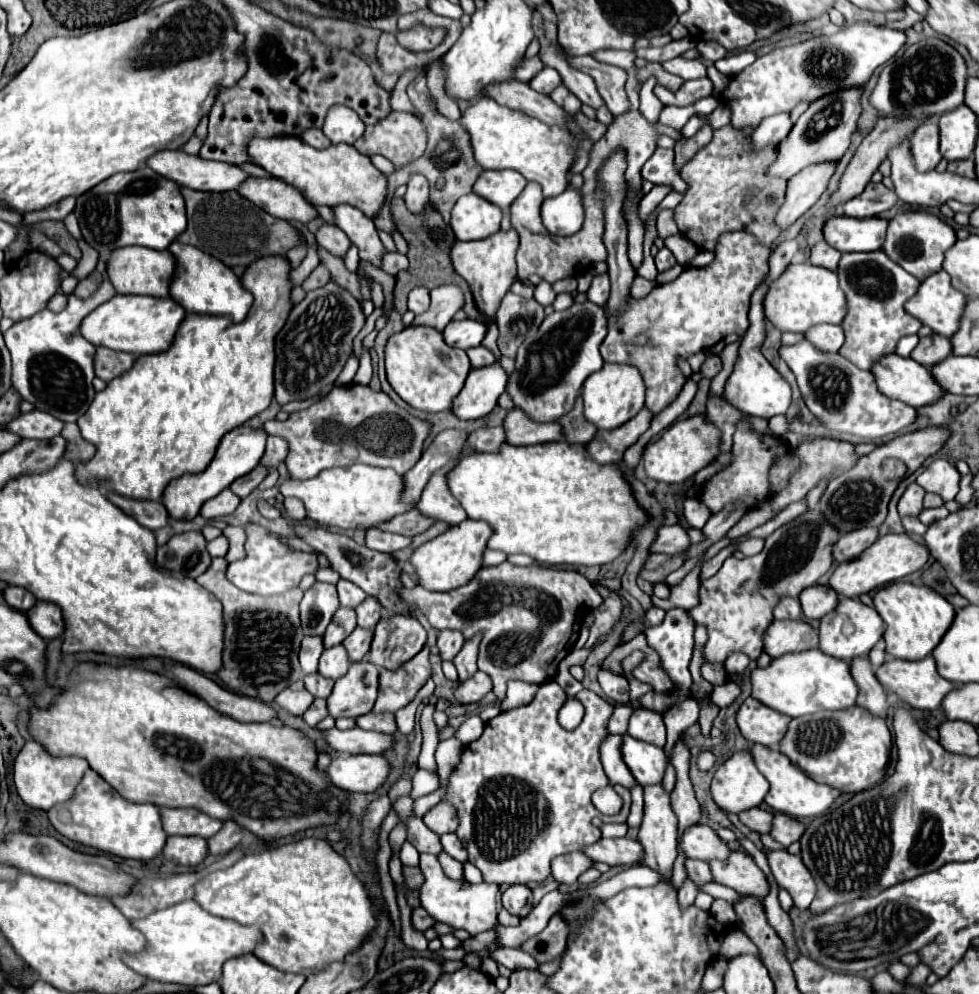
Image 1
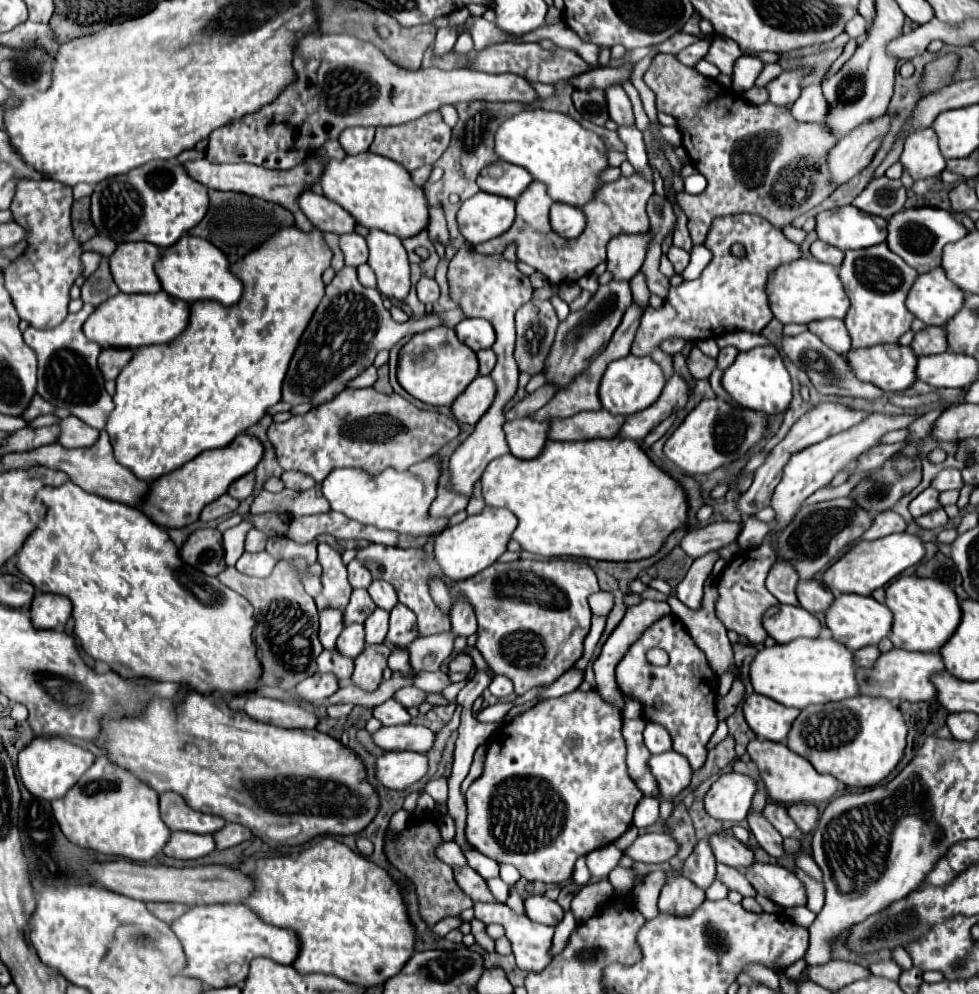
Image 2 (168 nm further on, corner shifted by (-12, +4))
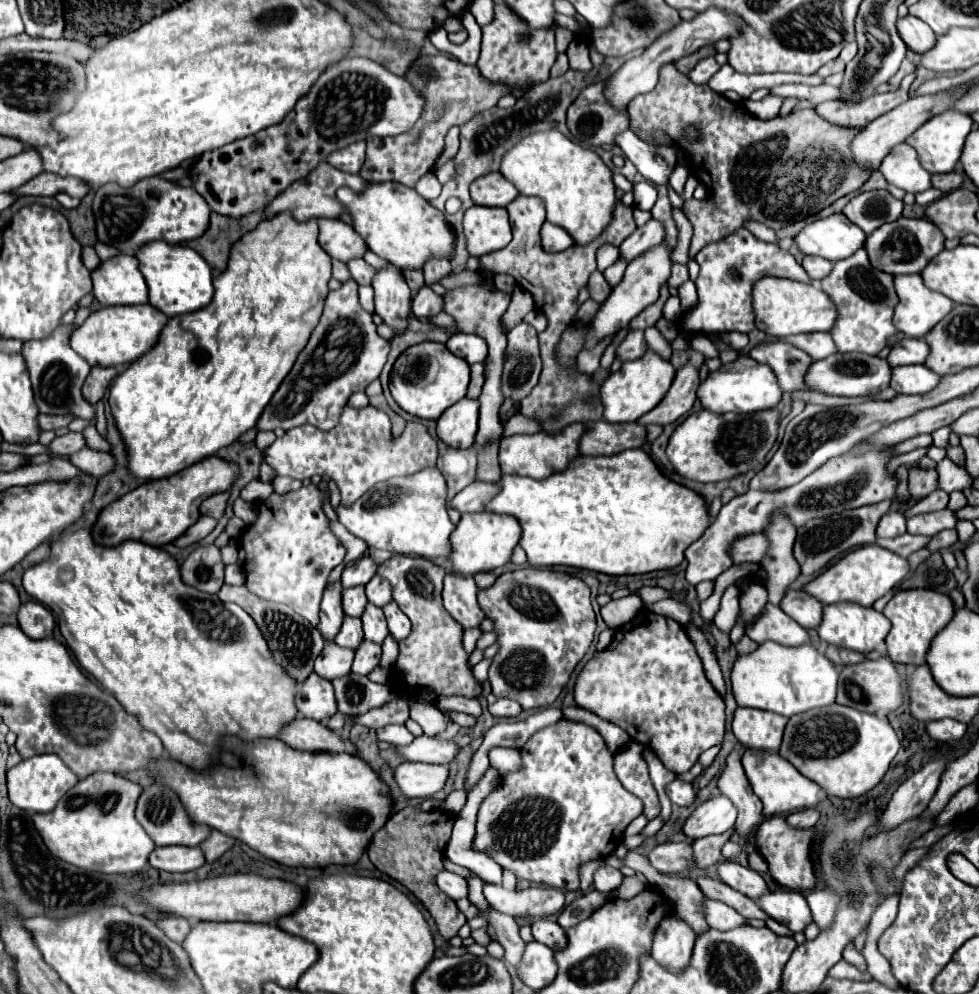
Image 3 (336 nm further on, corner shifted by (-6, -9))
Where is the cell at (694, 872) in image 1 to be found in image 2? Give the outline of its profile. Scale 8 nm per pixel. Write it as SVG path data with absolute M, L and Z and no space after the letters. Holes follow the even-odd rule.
M718 864L718 880L724 882L730 890L736 890L740 892L742 896L756 896L756 890L752 888L752 884L746 880L746 876L736 870L736 868L730 868L726 864Z

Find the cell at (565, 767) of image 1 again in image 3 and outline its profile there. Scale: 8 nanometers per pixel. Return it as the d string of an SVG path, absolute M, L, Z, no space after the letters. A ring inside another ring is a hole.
M560 719L558 723L536 731L520 747L520 757L520 769L502 775L482 801L472 847L474 851L490 855L500 867L512 871L518 879L562 891L576 891L578 867L590 859L608 857L616 849L626 825L642 815L642 801L622 787L612 767L610 749L602 735L590 725Z

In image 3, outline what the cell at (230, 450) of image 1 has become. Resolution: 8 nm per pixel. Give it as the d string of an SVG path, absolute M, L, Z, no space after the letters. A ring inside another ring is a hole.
M208 457L180 471L180 475L172 475L172 479L160 479L160 483L144 483L102 509L94 525L94 539L102 545L116 545L126 539L136 539L156 547L172 543L200 519L202 501L216 493L228 491L238 477L240 467L236 463L220 457Z

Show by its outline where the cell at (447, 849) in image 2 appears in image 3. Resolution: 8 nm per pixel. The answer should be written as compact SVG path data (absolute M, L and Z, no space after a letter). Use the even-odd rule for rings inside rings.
M440 871L438 877L436 877L436 883L454 901L466 897L466 893L468 893L466 879L460 877L460 875L456 875L456 873L450 873L450 871Z

